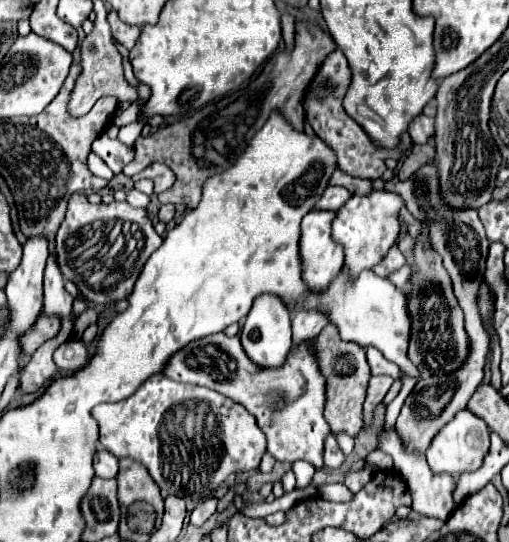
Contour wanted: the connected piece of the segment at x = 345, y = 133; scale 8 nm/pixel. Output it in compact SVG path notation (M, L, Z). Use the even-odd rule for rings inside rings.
M340 49L332 51L320 63L316 75L312 77L312 81L304 93L304 99L302 99L304 115L306 115L308 123L312 125L312 129L316 131L316 135L330 149L334 149L338 165L344 173L354 175L354 177L362 177L362 179L378 179L386 171L384 159L388 159L388 157L402 159L404 153L408 151L408 147L412 145L412 141L410 141L408 133L402 133L402 145L398 145L398 149L378 149L374 145L374 141L370 141L370 137L366 137L364 129L350 115L346 115L342 101L346 97L346 89L350 89L350 81L352 81L352 73L350 73L350 65L346 61L346 55Z

